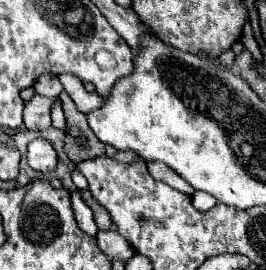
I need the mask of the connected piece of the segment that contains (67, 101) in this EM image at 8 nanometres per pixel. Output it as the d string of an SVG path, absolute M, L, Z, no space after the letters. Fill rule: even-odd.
M63 91L59 95L63 103L63 111L67 117L67 137L65 137L65 151L73 163L81 163L93 157L99 157L105 153L105 147L97 137L93 137L93 131L89 129L85 115L73 105L73 99Z

